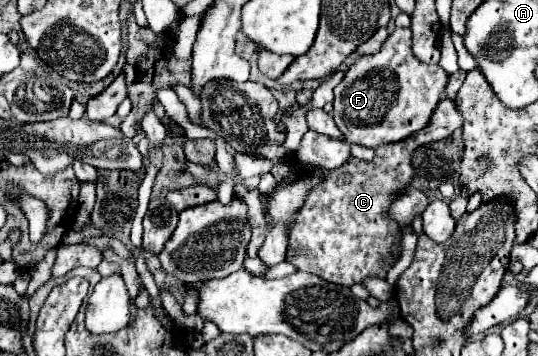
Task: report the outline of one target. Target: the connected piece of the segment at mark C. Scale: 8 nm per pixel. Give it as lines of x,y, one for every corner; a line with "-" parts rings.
442,96
428,126
422,130
400,142
378,146
374,160
370,162
352,158
342,168
324,172
326,182
308,194
304,206
294,216
286,260
298,270
316,274
338,286
352,286
368,276
382,278
382,274
378,274
378,258
382,258
384,250
390,250
390,242
394,242
394,224
386,210
390,202
394,202
396,190
408,186
414,178
410,164
412,152
420,144
448,138
460,126
462,116
458,114
458,108
448,96

